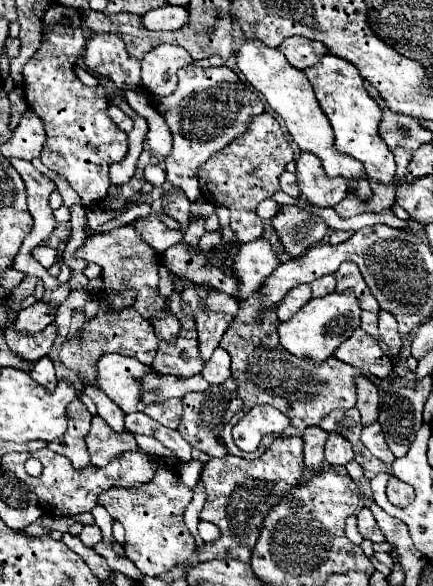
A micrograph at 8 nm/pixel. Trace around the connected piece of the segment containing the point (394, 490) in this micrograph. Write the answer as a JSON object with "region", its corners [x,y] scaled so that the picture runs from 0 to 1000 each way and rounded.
{"region":[[[905,816],[901,819],[901,829],[891,833],[891,843],[896,843],[896,853],[905,860],[915,860],[915,863],[942,863],[952,857],[956,836],[942,826],[924,823],[919,816]]]}

